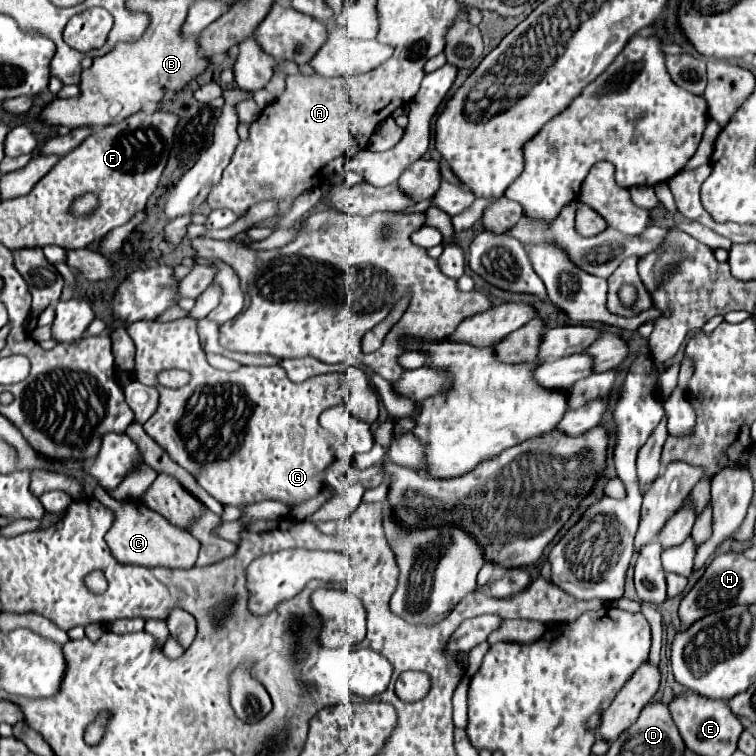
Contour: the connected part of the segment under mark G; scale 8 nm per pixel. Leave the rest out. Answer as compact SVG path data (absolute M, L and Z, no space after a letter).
M182 318L182 320L174 320L174 322L150 322L150 320L142 320L142 322L134 322L128 326L128 334L132 336L134 344L136 344L136 364L134 364L134 376L146 384L146 386L156 386L156 374L162 372L162 370L172 370L172 368L178 368L178 370L186 370L190 372L190 382L184 386L184 388L164 388L164 386L156 386L158 392L160 392L160 404L158 404L158 410L154 412L154 416L148 420L148 434L164 448L168 450L170 448L170 458L180 464L184 470L188 470L196 482L212 496L216 498L220 504L254 504L254 502L262 502L262 500L284 500L284 502L294 502L294 504L300 504L308 498L314 498L318 496L320 488L322 488L322 482L320 482L320 472L334 460L336 452L334 452L334 436L324 430L320 424L318 424L318 418L324 410L332 408L332 406L338 406L342 404L342 398L340 398L340 374L334 372L334 374L326 374L326 376L312 376L310 380L304 380L304 382L292 382L286 372L278 366L240 366L236 372L222 372L222 370L216 370L212 368L208 362L206 362L206 356L204 356L204 350L200 346L200 336L198 336L198 320L194 318Z

